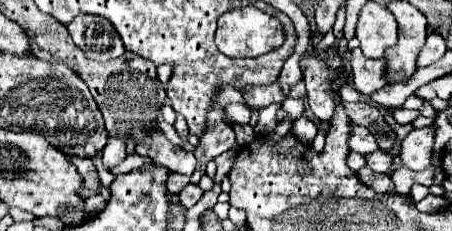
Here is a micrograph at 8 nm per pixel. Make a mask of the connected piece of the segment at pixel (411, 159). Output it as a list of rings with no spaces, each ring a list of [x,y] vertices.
[[[430,126],[430,128],[422,128],[422,130],[412,130],[402,140],[400,158],[406,168],[426,170],[426,168],[433,166],[432,136],[434,136],[434,130]]]

